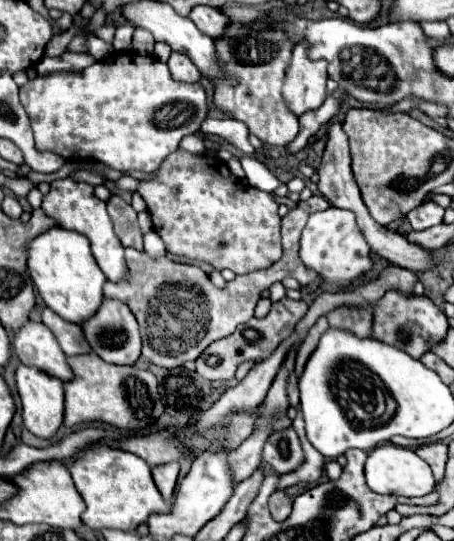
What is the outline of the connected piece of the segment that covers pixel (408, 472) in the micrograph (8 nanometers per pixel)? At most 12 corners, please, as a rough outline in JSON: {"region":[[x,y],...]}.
{"region":[[384,443],[368,453],[376,493],[422,497],[436,479],[412,449]]}

